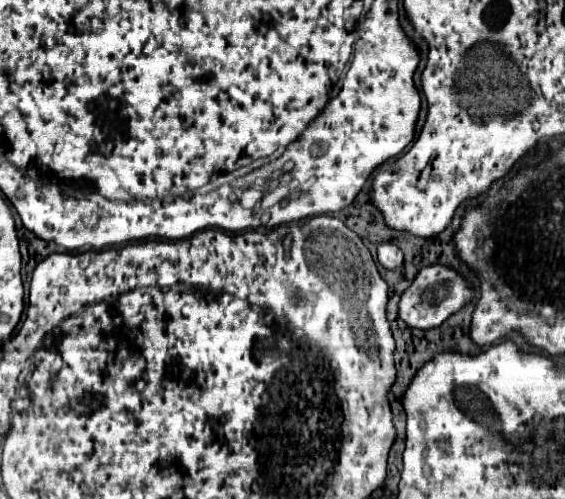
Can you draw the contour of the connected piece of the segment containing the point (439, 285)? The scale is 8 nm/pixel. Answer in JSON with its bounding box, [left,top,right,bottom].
[399,264,475,330]

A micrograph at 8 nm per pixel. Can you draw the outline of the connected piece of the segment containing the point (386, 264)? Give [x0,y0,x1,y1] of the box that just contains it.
[377,244,403,270]

